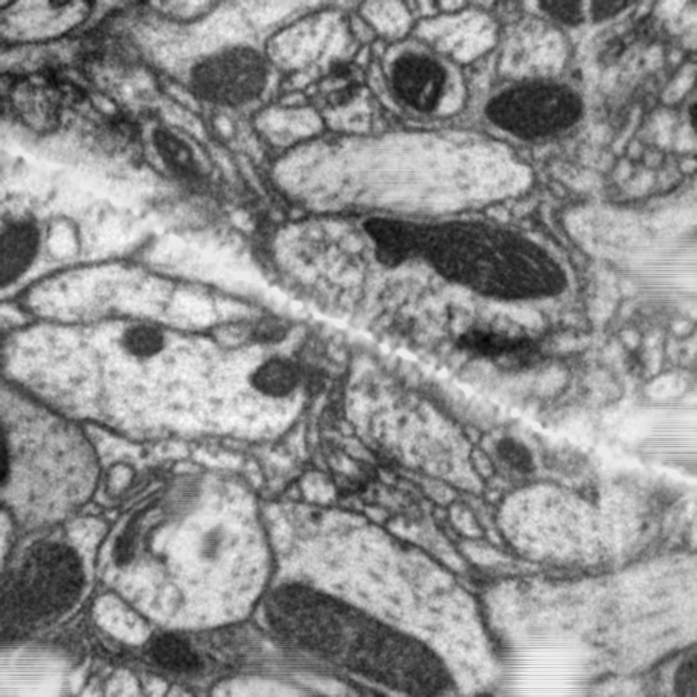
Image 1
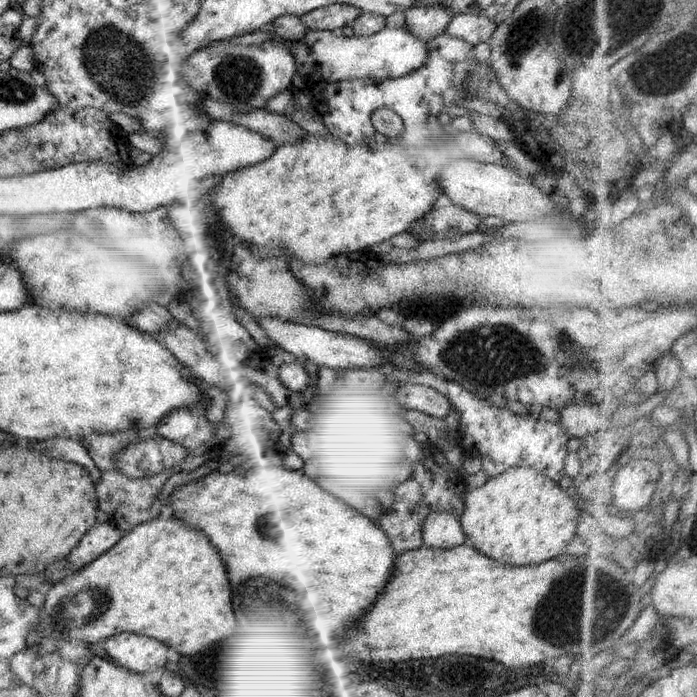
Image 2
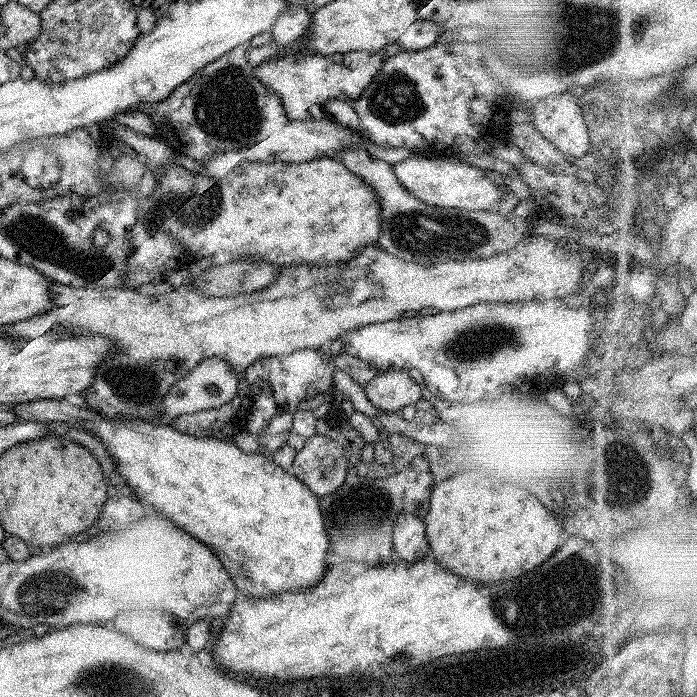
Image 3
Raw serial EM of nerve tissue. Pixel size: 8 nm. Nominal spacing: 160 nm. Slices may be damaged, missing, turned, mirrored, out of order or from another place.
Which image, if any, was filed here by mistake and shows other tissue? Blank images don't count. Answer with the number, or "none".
none

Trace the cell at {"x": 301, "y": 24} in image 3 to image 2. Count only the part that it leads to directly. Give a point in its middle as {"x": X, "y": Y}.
{"x": 326, "y": 19}

